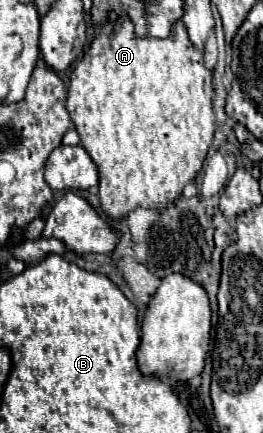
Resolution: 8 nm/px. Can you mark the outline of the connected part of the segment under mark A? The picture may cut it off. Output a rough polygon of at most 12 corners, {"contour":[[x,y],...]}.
{"contour":[[176,21],[98,27],[68,113],[100,207],[162,211],[204,165],[212,73]]}

